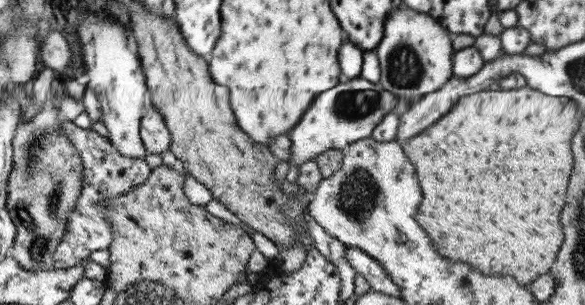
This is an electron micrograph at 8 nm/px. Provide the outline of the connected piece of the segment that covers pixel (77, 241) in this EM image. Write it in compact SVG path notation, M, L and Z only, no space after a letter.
M64 121L60 127L60 132L64 132L68 142L80 152L82 187L80 187L80 195L74 203L74 209L68 211L66 231L60 237L61 241L57 246L57 264L52 267L54 270L80 266L87 261L90 253L107 249L110 246L112 230L110 230L110 223L106 221L106 214L104 214L106 199L112 201L118 199L126 191L130 191L132 187L140 185L149 176L151 170L144 159L122 157L106 138L90 128L80 129L73 122Z

